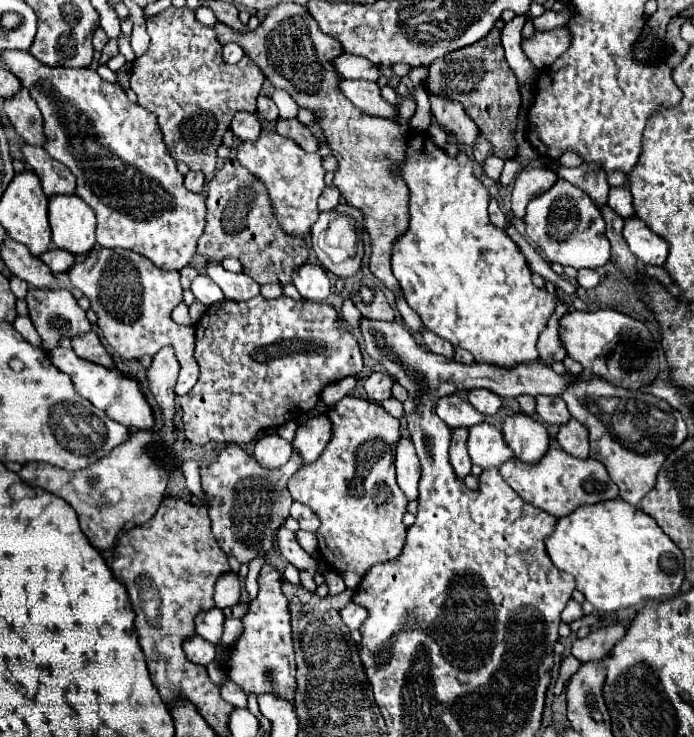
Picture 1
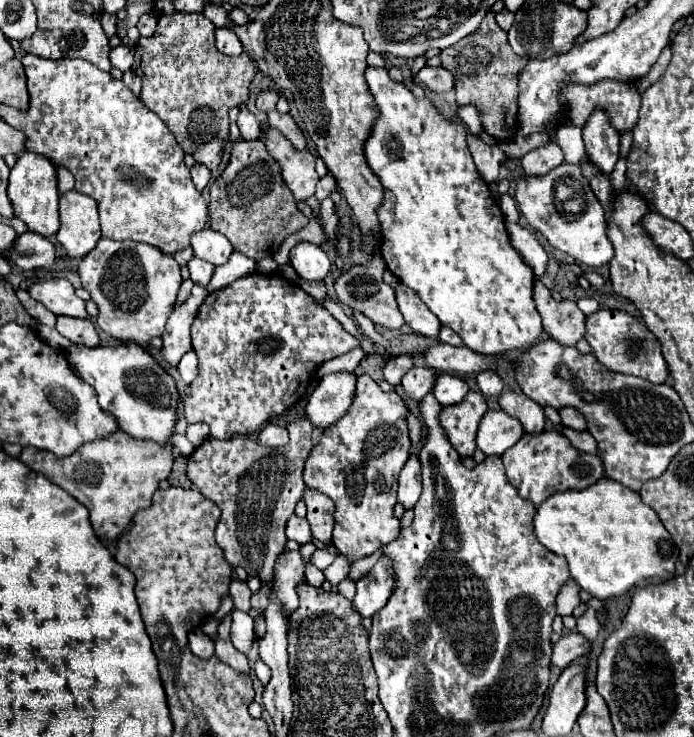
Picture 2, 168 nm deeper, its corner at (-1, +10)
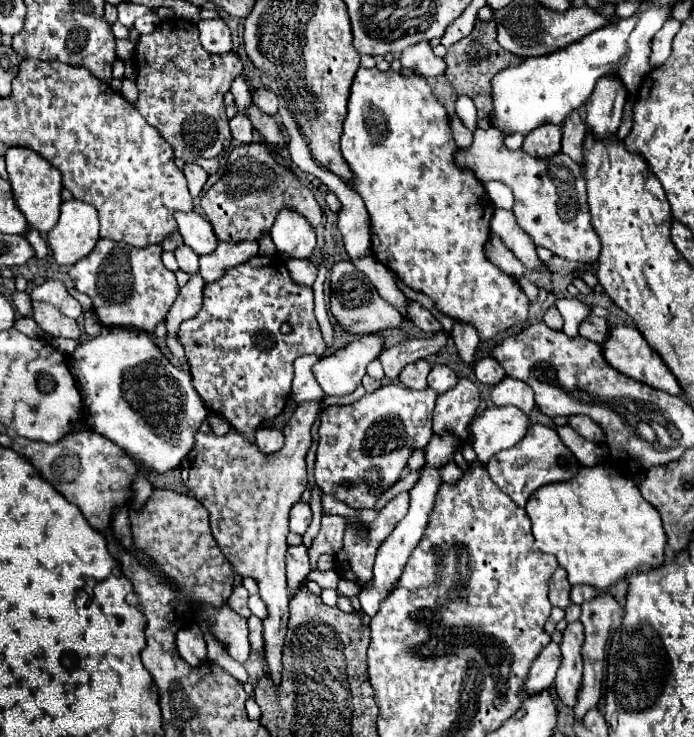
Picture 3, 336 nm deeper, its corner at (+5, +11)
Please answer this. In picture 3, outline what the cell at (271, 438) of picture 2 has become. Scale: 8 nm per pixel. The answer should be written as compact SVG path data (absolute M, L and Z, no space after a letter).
M260 428L256 430L256 446L264 454L274 454L284 446L284 434L276 428Z

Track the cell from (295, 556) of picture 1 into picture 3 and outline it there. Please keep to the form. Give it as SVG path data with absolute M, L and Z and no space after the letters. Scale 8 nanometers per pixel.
M296 502L290 510L290 530L296 532L296 534L304 534L308 524L312 520L312 510L310 510L310 504L306 502Z

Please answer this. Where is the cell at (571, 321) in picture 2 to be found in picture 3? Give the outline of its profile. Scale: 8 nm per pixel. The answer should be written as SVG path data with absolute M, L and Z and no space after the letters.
M588 316L582 324L580 324L580 336L602 344L610 334L610 324L606 318L598 318L598 316Z

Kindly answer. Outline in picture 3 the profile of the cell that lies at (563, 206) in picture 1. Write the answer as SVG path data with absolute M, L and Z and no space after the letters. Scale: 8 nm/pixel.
M476 128L474 142L468 148L458 148L454 162L458 168L472 170L482 184L498 180L512 188L516 198L512 208L516 224L532 238L536 246L548 248L552 254L570 262L598 260L600 238L590 222L586 180L582 166L576 164L568 154L560 152L550 158L534 158L522 150L506 148L504 134L498 128Z

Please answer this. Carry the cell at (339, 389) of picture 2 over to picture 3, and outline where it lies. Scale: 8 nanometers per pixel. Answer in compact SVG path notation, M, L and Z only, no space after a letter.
M364 334L348 346L322 356L312 366L312 372L326 396L346 396L360 386L366 366L376 360L382 350L384 338L380 334Z

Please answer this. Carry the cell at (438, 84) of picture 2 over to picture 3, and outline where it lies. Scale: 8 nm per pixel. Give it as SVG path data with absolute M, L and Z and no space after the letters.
M426 40L414 44L412 48L406 48L400 56L400 62L404 68L416 70L416 74L420 74L424 78L434 78L438 74L444 74L444 70L446 70L446 62L442 58L434 56L430 42L426 42Z

